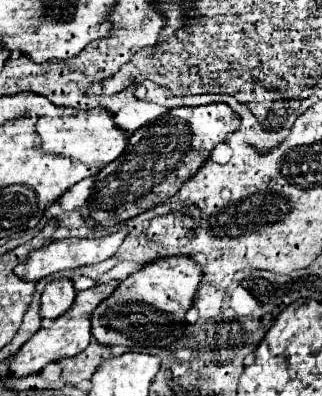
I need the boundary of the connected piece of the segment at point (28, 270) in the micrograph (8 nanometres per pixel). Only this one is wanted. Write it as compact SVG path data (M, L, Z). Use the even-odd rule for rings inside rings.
M118 231L114 235L96 237L96 239L72 237L72 239L52 241L48 245L44 245L44 247L32 251L30 257L28 257L28 261L16 267L16 275L22 277L22 279L28 279L28 281L40 281L42 277L48 277L48 275L64 271L64 269L76 269L76 267L82 267L82 265L96 265L96 263L100 263L104 259L110 259L118 251L118 247L126 239L126 235L128 235L128 231Z

